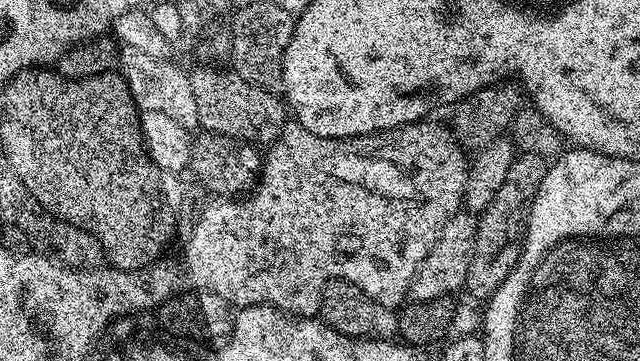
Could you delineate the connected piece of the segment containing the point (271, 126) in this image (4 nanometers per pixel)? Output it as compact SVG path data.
M200 63L195 66L196 70L191 70L188 73L188 78L190 79L190 88L194 90L194 100L198 103L198 115L200 116L200 124L199 128L206 133L221 133L222 135L226 135L227 137L234 137L238 141L246 141L249 143L255 143L260 147L268 147L271 146L272 142L277 141L280 138L280 132L284 129L286 124L286 118L284 118L284 113L286 117L286 105L283 100L273 90L271 89L263 89L262 87L258 87L257 85L251 85L249 81L246 79L242 79L242 75L238 75L231 68L228 69L220 69L224 67L217 67L212 63Z

